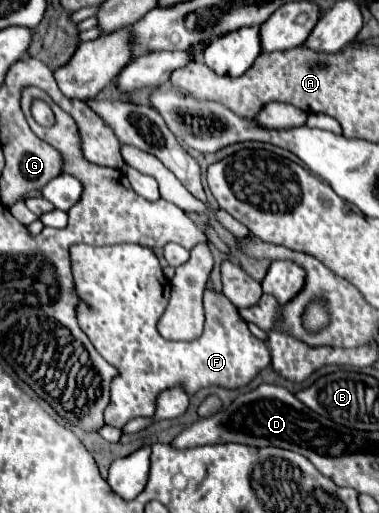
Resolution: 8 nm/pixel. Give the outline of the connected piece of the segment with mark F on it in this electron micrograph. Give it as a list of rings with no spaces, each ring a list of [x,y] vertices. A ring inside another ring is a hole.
[[[77,243],[69,249],[71,253],[71,269],[75,291],[79,295],[79,303],[75,307],[77,321],[83,333],[89,337],[97,353],[113,363],[119,371],[111,381],[111,401],[105,409],[105,423],[113,427],[123,427],[127,421],[135,417],[153,417],[155,413],[155,395],[163,389],[183,387],[187,395],[193,395],[205,387],[225,387],[239,389],[245,387],[257,373],[261,373],[271,363],[269,349],[263,341],[251,335],[247,329],[247,321],[239,315],[237,307],[223,295],[213,289],[205,291],[205,331],[195,341],[167,341],[157,331],[157,321],[167,307],[171,285],[163,275],[157,255],[143,245],[137,243],[121,243],[113,247],[91,247]]]

